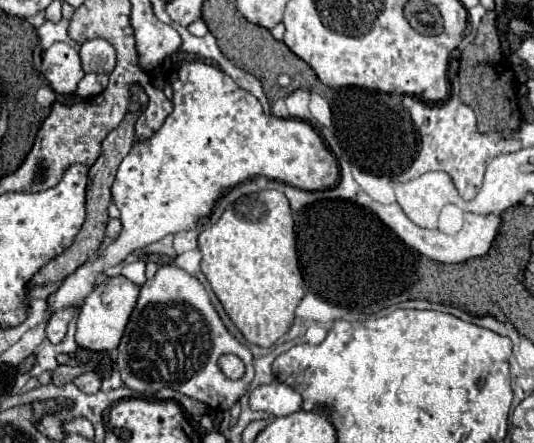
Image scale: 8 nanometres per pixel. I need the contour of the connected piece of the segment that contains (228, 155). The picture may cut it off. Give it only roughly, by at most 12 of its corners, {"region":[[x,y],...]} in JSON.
{"region":[[221,68],[171,72],[173,112],[111,188],[123,224],[49,296],[193,230],[253,176],[339,182],[309,122],[267,116]]}

